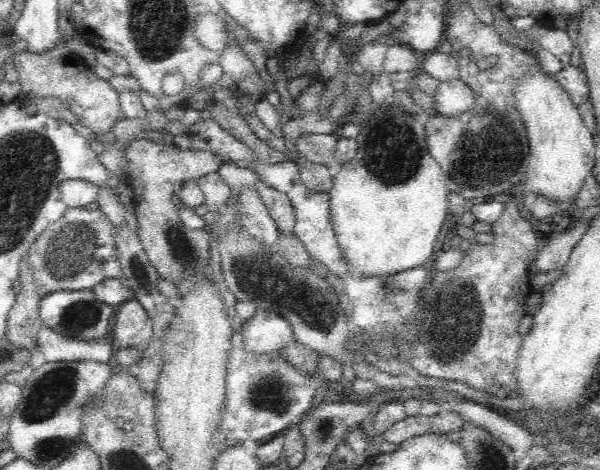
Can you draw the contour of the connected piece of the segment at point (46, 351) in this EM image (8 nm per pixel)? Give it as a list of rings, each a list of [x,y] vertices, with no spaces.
[[[40,325],[37,345],[31,351],[31,365],[38,369],[43,363],[63,361],[96,361],[108,363],[116,349],[104,339],[99,341],[80,341],[66,338]]]

